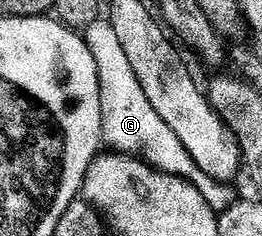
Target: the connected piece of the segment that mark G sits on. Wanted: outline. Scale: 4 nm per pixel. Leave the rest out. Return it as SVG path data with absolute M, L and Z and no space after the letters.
M100 19L92 23L83 31L83 36L91 55L95 59L95 67L99 75L99 99L101 100L101 136L104 144L116 154L124 154L136 157L145 164L157 169L160 173L167 173L170 177L184 177L189 184L194 185L203 196L205 201L212 207L214 213L220 215L225 209L231 207L235 202L233 195L233 185L212 180L207 174L199 171L197 165L187 155L183 143L179 143L179 135L159 119L155 107L151 107L151 102L147 100L147 95L143 92L143 87L139 87L139 79L135 79L135 71L131 71L131 62L115 35L115 27L109 25L108 20Z

